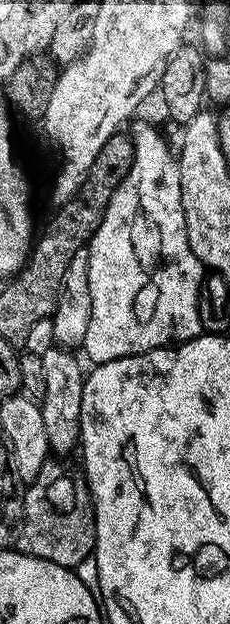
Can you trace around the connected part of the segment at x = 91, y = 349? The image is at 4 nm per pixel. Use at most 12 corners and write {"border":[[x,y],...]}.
{"border":[[148,121],[88,242],[82,353],[201,336],[180,162]]}

